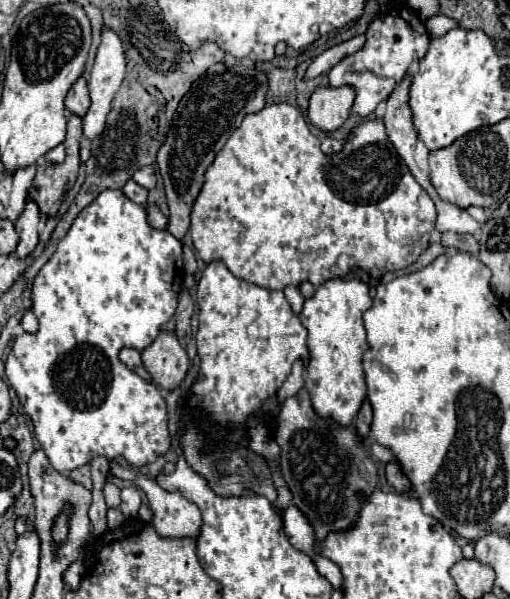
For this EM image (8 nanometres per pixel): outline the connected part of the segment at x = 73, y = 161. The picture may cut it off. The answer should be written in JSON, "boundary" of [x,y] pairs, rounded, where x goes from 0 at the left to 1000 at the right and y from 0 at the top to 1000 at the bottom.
{"boundary":[[[151,190],[135,194],[131,204],[131,264],[124,274],[80,274],[57,314],[57,331],[76,341],[76,351],[92,361],[108,361],[127,321],[147,307],[155,284],[155,234],[163,227],[163,200]]]}

